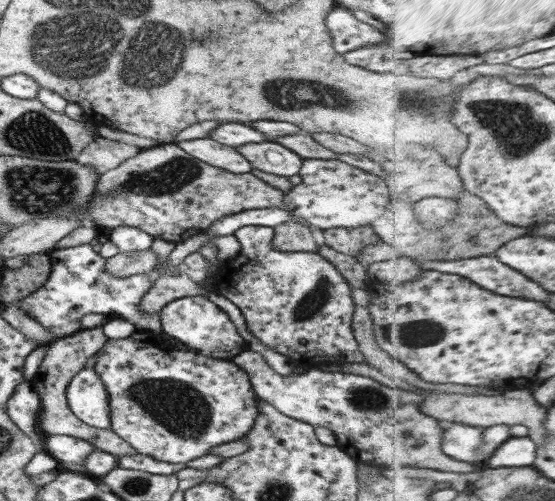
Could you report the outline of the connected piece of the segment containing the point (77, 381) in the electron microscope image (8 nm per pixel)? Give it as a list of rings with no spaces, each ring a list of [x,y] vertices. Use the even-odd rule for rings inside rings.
[[[82,368],[66,386],[66,404],[82,422],[98,429],[110,430],[108,394],[94,368]]]

